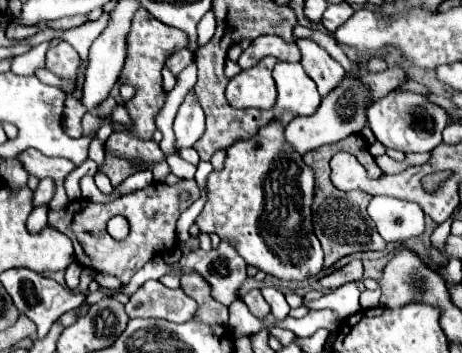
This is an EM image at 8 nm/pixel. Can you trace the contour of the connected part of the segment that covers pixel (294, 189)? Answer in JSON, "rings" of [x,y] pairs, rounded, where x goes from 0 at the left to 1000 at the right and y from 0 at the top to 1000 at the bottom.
{"rings":[[[589,337],[545,394],[511,399],[489,422],[485,473],[476,484],[459,484],[446,507],[450,564],[420,632],[429,637],[433,660],[468,660],[476,677],[498,683],[532,751],[550,751],[610,796],[658,796],[688,779],[701,745],[701,717],[675,643],[680,484],[654,456],[654,439],[636,416],[619,411],[610,377],[615,354],[602,337]]]}

